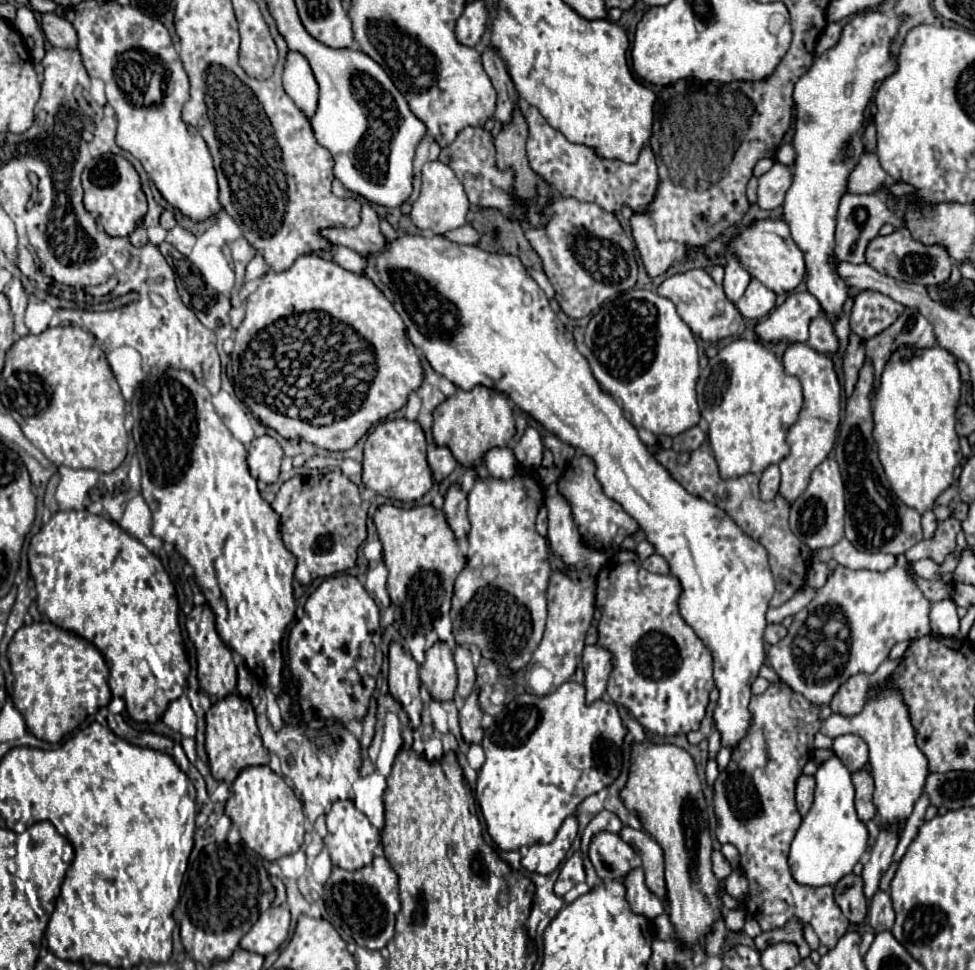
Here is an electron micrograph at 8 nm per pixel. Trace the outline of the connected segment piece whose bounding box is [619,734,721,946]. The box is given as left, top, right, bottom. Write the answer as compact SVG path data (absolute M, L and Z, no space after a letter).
M647 734L643 742L631 746L629 778L619 792L627 810L635 812L643 828L661 844L665 852L667 914L677 930L677 938L693 946L721 916L719 880L711 870L711 836L707 824L705 796L691 754L675 744L655 744Z

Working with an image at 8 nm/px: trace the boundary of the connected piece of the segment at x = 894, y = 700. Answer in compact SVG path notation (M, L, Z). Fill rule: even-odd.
M887 686L879 692L877 698L871 698L861 714L851 718L827 718L821 724L821 734L829 738L841 736L841 732L851 732L861 736L869 746L869 766L875 780L875 792L873 792L873 804L877 810L877 816L883 820L883 826L901 830L905 826L905 820L911 816L915 802L923 794L923 784L929 774L927 770L927 758L915 744L915 730L909 720L909 710L901 698L901 694Z

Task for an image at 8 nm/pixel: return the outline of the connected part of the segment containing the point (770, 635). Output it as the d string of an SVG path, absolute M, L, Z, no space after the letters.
M769 624L767 630L765 630L765 640L767 640L769 644L775 644L775 642L779 642L781 638L785 638L785 634L787 634L787 628L785 628L783 624Z

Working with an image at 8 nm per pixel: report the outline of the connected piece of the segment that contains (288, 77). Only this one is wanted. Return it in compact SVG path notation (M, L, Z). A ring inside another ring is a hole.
M289 52L283 72L283 88L287 96L303 110L307 118L311 118L317 110L317 92L319 86L313 78L309 62L299 52Z

